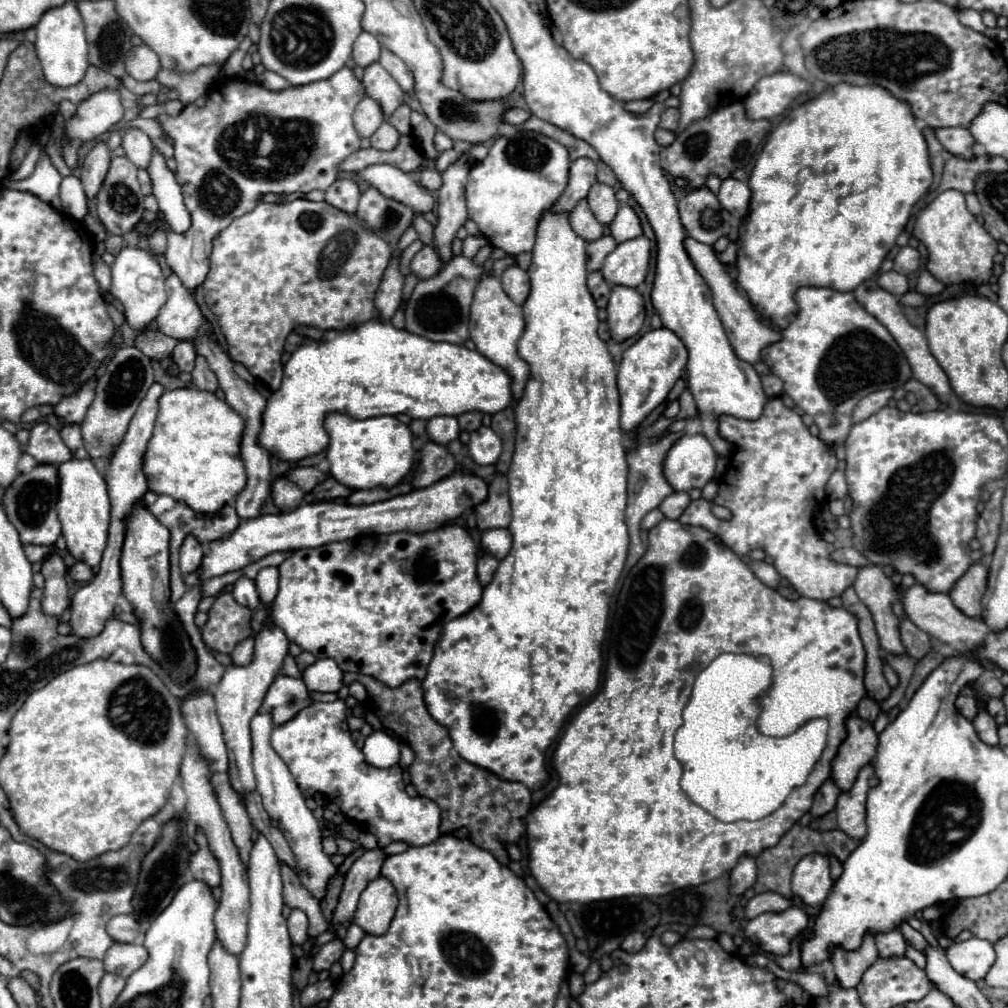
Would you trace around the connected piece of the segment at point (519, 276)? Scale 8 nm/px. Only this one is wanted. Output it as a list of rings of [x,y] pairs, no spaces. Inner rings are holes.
[[[511,265],[503,271],[501,275],[501,285],[503,285],[503,291],[517,303],[517,305],[523,305],[527,295],[529,295],[529,279],[527,279],[527,271],[523,271],[519,265]]]

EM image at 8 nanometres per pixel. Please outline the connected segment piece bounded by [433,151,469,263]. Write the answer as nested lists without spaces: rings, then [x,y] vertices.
[[[461,151],[459,159],[451,163],[443,173],[443,187],[437,195],[437,217],[439,223],[435,227],[435,249],[439,251],[441,259],[447,263],[451,253],[451,241],[457,235],[457,229],[467,221],[467,207],[465,207],[465,185],[469,175],[469,151]]]

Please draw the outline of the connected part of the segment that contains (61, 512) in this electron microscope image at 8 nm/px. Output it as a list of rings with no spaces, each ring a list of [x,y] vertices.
[[[71,457],[69,461],[61,463],[61,465],[57,467],[57,471],[59,471],[59,501],[57,501],[57,515],[59,515],[61,527],[63,527],[63,537],[65,537],[65,541],[67,541],[67,549],[69,549],[69,553],[71,553],[77,561],[87,563],[87,565],[93,567],[93,571],[97,571],[97,569],[99,569],[99,559],[101,559],[103,549],[105,549],[105,545],[107,545],[109,511],[111,511],[105,479],[103,479],[101,473],[95,469],[95,465],[93,465],[91,459],[77,459],[77,457]]]

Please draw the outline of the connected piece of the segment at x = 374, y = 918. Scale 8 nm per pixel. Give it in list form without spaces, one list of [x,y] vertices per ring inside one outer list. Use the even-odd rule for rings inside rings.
[[[377,877],[369,881],[359,897],[359,905],[355,911],[355,923],[371,935],[383,935],[395,915],[397,893],[389,879]]]

